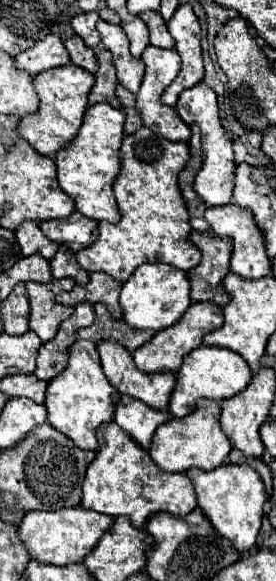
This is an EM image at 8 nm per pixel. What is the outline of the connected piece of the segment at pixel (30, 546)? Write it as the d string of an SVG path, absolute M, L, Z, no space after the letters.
M79 505L61 511L29 511L19 523L17 533L23 545L27 547L31 559L51 565L73 565L83 563L85 555L93 551L93 547L99 543L99 539L111 525L111 517L101 515L97 511L87 511Z

